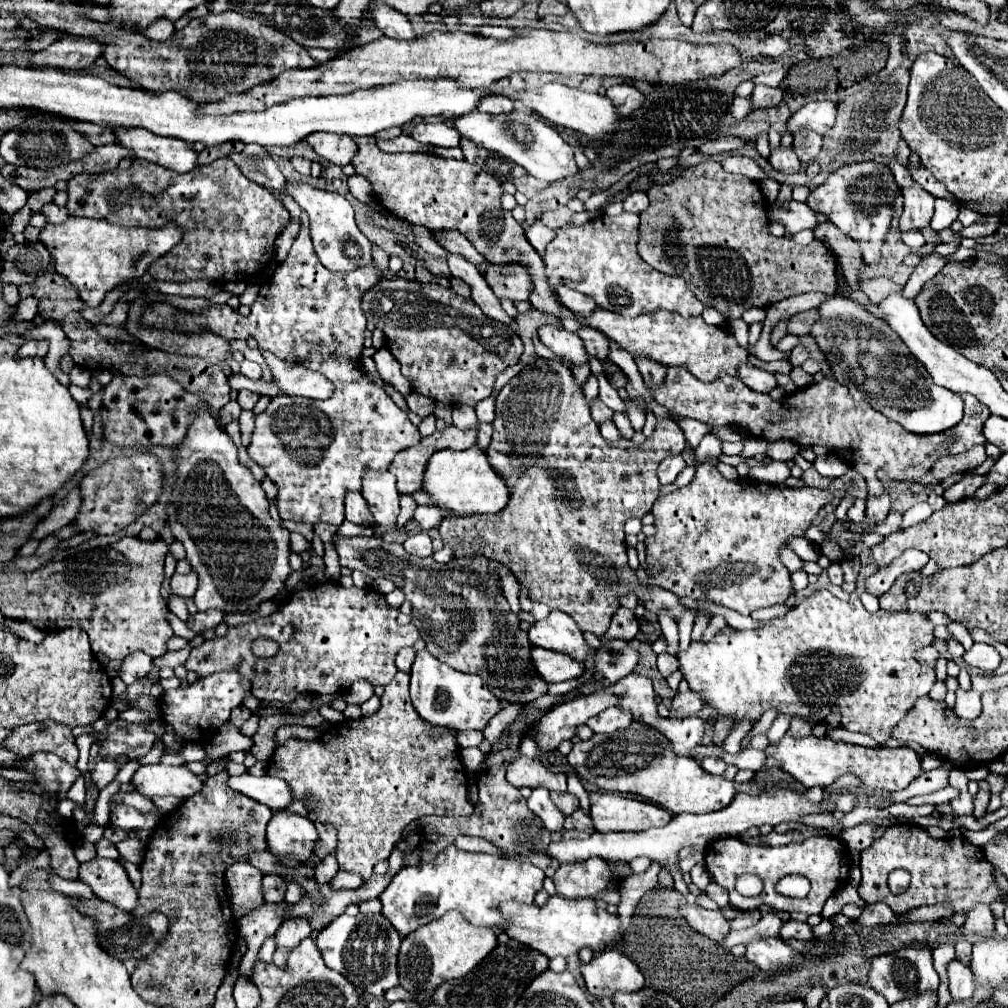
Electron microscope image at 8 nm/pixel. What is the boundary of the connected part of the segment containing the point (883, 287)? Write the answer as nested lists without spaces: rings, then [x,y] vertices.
[[[883,277],[863,279],[863,281],[857,283],[857,287],[859,287],[859,291],[863,291],[863,293],[871,299],[871,303],[879,303],[885,295],[889,295],[889,293],[893,293],[893,291],[901,291],[899,285],[895,285],[895,283],[889,281],[889,279],[883,279]]]

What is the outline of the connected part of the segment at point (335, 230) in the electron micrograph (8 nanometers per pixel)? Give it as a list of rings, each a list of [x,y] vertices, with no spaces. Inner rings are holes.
[[[285,183],[285,195],[295,199],[299,207],[309,217],[309,233],[315,247],[315,253],[319,261],[331,269],[331,271],[351,271],[363,265],[371,263],[371,243],[369,239],[359,231],[355,223],[355,211],[351,203],[333,191],[317,189],[307,183]]]

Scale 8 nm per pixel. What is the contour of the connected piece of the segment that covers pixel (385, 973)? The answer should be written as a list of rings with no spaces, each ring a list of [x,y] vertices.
[[[343,913],[333,919],[315,939],[317,949],[323,955],[327,967],[345,975],[355,987],[361,991],[383,997],[383,993],[391,987],[399,987],[399,971],[397,971],[397,955],[401,947],[401,935],[383,919],[383,913],[359,913],[355,917]]]

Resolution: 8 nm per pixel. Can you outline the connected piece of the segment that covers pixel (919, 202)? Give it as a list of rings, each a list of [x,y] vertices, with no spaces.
[[[913,183],[913,187],[903,189],[903,197],[905,197],[905,205],[899,223],[901,231],[929,227],[929,221],[933,217],[935,197],[929,191],[925,191],[919,183]]]

